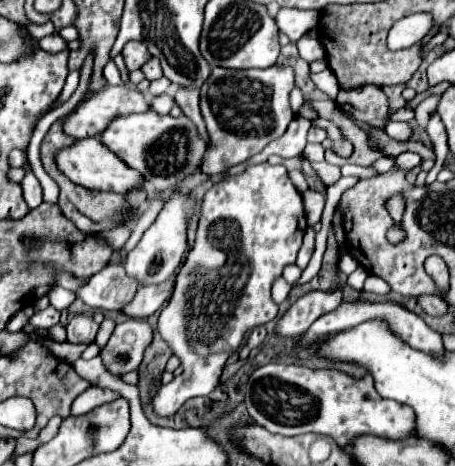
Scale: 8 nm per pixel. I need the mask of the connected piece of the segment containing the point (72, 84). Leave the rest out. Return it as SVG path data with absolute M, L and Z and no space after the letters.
M73 71L68 74L65 85L63 87L63 90L62 90L60 96L52 104L52 109L60 107L62 104L64 104L70 98L70 96L73 94L73 92L78 87L79 76L80 76L80 73L78 73L78 71Z

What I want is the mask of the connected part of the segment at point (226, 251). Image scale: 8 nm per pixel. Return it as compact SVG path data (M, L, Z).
M251 165L241 175L215 183L205 193L201 201L195 243L177 273L177 283L167 307L163 307L159 315L157 329L171 347L173 355L179 357L183 373L169 385L163 385L155 395L153 407L157 415L173 415L189 397L209 395L219 385L219 377L227 359L243 347L247 333L277 317L277 305L271 299L271 287L273 281L281 277L283 269L295 263L303 243L305 225L307 221L301 193L291 183L283 165Z

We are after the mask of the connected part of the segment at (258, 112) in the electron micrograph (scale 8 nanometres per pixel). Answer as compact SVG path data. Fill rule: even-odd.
M287 65L249 71L225 71L223 67L215 67L201 87L201 113L211 137L201 171L207 175L219 175L281 137L291 119L295 119L289 105L291 87L293 69Z

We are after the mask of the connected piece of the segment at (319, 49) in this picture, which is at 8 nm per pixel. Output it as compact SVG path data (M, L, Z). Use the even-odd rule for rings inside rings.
M307 31L307 33L297 41L299 55L301 55L307 63L311 63L311 61L315 61L315 59L323 59L323 57L325 57L325 47L321 45L321 39L311 37L309 33L311 33L311 31Z

